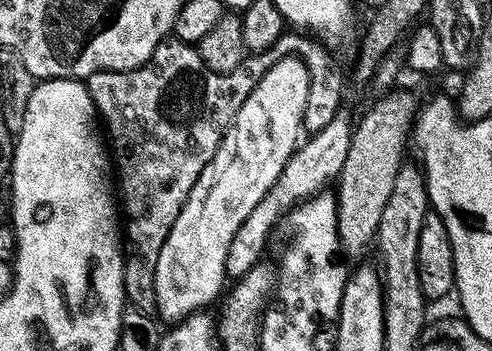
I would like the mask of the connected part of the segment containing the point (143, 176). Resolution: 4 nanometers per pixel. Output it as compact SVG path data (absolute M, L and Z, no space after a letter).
M166 39L162 41L159 47L155 47L155 51L151 55L151 59L147 62L146 65L141 65L137 69L124 69L123 71L99 71L98 73L93 73L89 78L87 78L87 84L89 87L89 94L91 95L91 99L93 100L93 105L97 108L98 118L103 122L105 121L105 125L109 128L109 137L108 140L111 142L113 140L113 145L117 148L117 157L115 153L115 173L117 169L117 173L121 176L121 189L119 185L119 201L123 206L123 233L127 238L127 260L125 262L125 295L128 301L128 304L132 306L132 308L138 309L140 313L148 313L150 315L157 313L157 300L155 299L155 263L159 263L159 251L163 251L163 243L167 239L167 235L171 231L171 227L175 223L175 219L179 219L179 211L183 211L183 203L187 203L187 199L191 195L191 187L195 183L195 179L199 179L199 175L203 171L203 167L207 167L207 163L211 160L211 158L215 155L215 151L219 147L219 143L225 137L225 131L228 129L229 125L235 119L235 115L239 111L239 107L243 107L243 103L247 99L247 95L257 86L257 78L258 74L254 73L245 73L246 71L238 71L235 73L216 73L215 71L211 71L206 65L203 63L203 59L199 55L199 51L197 50L196 45L188 45L185 41L179 41L176 39Z

